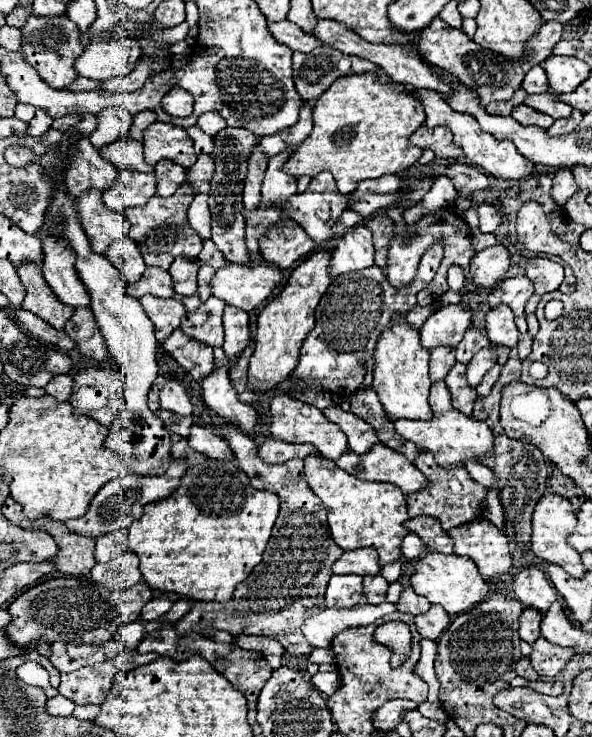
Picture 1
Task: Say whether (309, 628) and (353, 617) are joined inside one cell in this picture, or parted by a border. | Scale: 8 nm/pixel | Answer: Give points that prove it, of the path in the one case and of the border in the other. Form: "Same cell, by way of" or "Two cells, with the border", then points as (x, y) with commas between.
Same cell, by way of (331, 624)

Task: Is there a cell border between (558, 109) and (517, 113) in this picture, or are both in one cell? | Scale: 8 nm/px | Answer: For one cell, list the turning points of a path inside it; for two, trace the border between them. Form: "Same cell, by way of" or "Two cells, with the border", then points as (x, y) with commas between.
Two cells, with the border (525, 103), (528, 106), (534, 108), (534, 110), (538, 110), (538, 112), (543, 112), (544, 114), (551, 116), (554, 120)

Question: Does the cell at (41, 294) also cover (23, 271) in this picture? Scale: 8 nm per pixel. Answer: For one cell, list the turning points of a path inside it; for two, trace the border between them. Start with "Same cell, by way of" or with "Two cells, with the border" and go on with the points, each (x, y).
Same cell, by way of (35, 281)

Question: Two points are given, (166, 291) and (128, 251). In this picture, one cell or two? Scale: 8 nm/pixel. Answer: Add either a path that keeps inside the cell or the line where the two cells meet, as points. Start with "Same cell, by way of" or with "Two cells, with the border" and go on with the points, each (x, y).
Two cells, with the border (127, 285), (135, 284), (136, 282), (138, 282), (138, 280), (142, 277), (144, 270), (147, 267)

